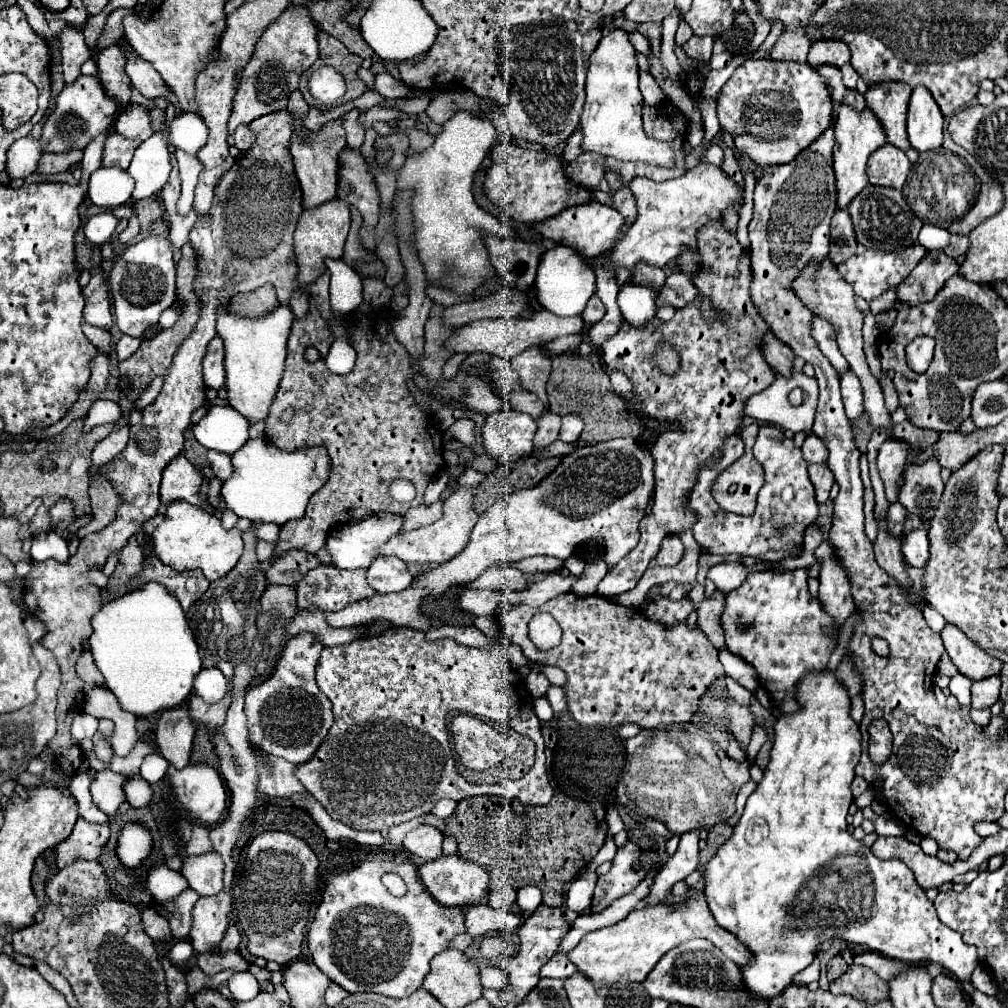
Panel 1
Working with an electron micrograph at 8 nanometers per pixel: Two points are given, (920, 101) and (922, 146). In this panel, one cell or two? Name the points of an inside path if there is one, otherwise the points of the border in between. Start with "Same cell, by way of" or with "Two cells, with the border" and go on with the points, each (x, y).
Same cell, by way of (927, 136)

